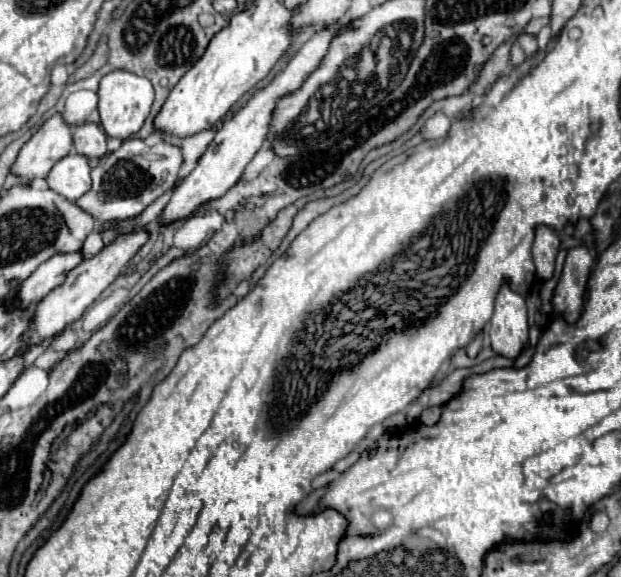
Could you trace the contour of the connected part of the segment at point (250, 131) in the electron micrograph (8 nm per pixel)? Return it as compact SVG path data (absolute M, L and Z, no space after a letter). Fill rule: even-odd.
M332 27L332 29L318 29L312 35L312 39L308 39L300 47L296 57L290 59L290 63L264 89L260 89L254 97L250 97L248 103L230 121L226 121L222 125L222 129L216 133L216 137L208 145L206 153L198 159L194 171L190 175L186 175L182 179L182 183L172 191L172 197L170 197L168 205L160 213L160 225L166 227L166 225L172 225L178 219L192 217L194 211L200 205L222 197L232 185L238 183L244 167L252 161L252 157L256 155L256 151L262 147L262 143L266 139L270 115L272 115L272 111L276 107L276 101L282 95L294 93L306 81L306 77L314 71L314 67L318 67L318 63L322 61L322 55L326 55L326 47L330 45L330 39L334 37L334 31L336 31L336 27Z

